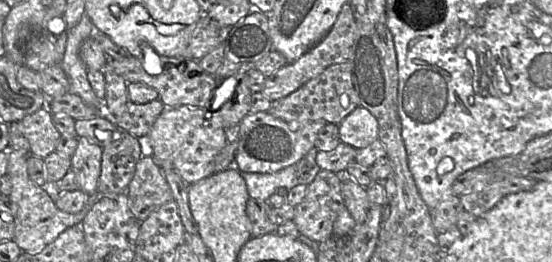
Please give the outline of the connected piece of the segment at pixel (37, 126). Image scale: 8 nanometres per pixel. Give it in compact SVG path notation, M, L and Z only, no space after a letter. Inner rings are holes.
M47 106L25 116L18 123L29 142L29 154L45 159L56 151L61 134L55 127Z

